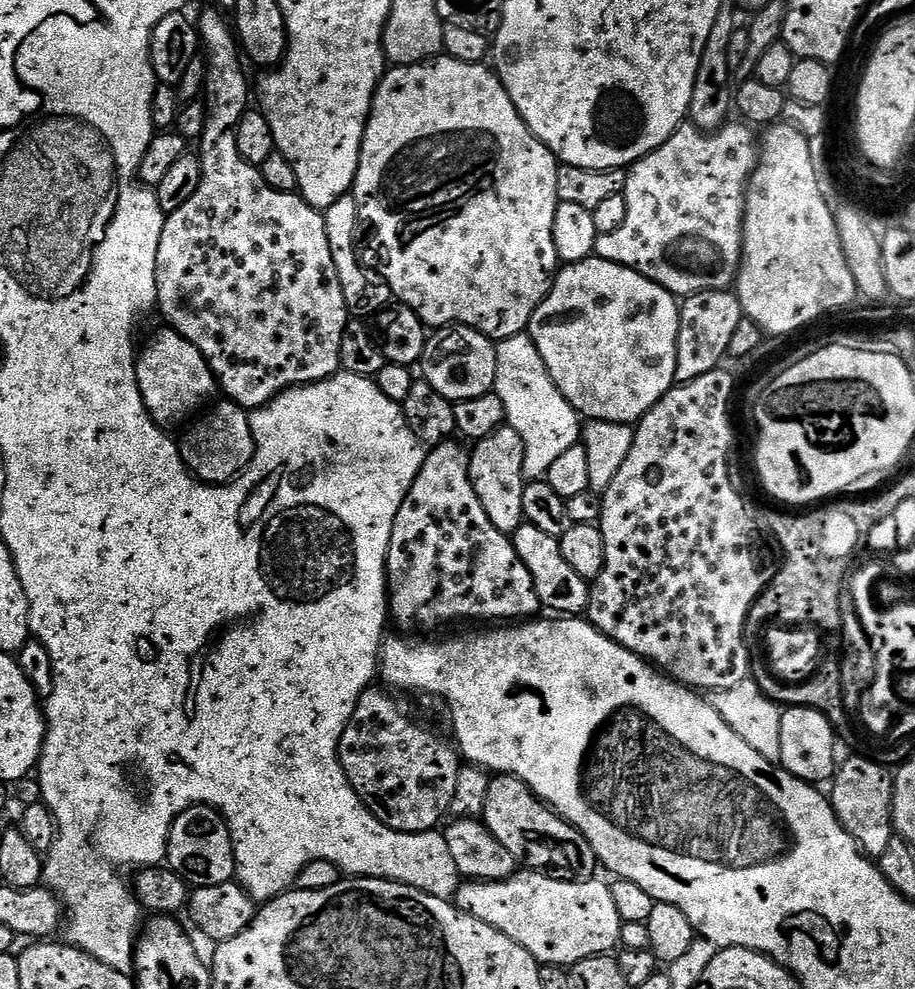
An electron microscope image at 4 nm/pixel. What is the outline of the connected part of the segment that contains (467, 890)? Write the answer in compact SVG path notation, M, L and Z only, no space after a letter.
M517 870L515 874L505 880L468 880L461 883L460 889L456 891L454 903L456 907L461 908L466 914L486 922L486 926L494 926L494 930L506 934L506 938L521 944L534 957L536 963L541 966L571 966L582 962L582 958L611 953L613 951L612 947L617 947L620 944L620 925L622 923L618 910L614 907L611 887L607 883L603 884L600 878L560 878L564 880L551 880L548 876L551 875L544 870Z

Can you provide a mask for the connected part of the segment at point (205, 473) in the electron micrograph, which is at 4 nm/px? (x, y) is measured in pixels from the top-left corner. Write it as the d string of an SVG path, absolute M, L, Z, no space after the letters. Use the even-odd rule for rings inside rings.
M227 398L221 401L213 412L205 411L187 429L189 432L185 434L184 440L179 441L184 465L201 484L231 484L241 472L248 469L256 453L256 433L249 409Z

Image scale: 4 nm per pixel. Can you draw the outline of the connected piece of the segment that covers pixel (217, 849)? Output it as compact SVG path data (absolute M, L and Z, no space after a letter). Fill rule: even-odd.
M193 804L178 814L168 835L166 864L193 889L229 883L238 869L238 853L228 821L206 804Z

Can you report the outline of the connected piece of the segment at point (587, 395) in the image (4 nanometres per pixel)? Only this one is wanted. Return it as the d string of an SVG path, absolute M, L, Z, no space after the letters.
M589 258L580 260L576 264L564 264L557 271L552 282L552 289L548 291L547 298L540 303L538 310L534 310L526 332L527 335L532 337L534 346L538 346L538 354L542 354L542 362L546 362L546 370L554 382L554 386L558 386L558 390L566 398L566 402L570 402L573 410L580 413L585 421L605 420L615 424L635 425L676 384L676 355L678 354L679 329L680 305L677 297L673 296L672 293L665 290L662 286L650 282L642 274L638 274L626 266L615 264L609 260Z

